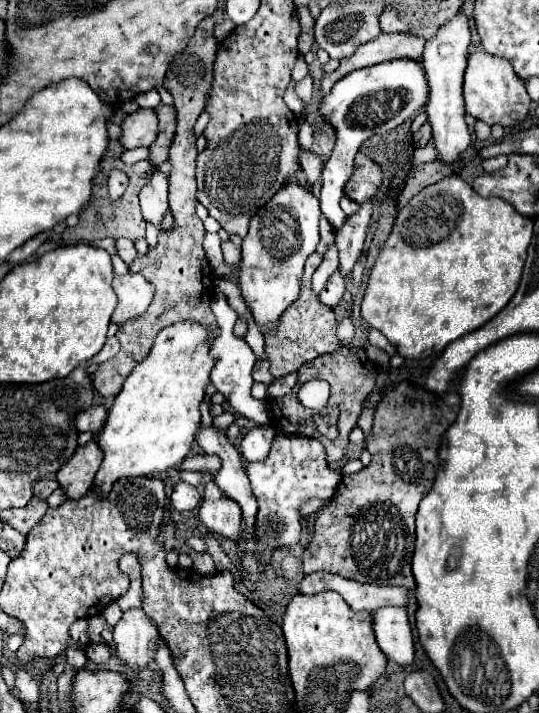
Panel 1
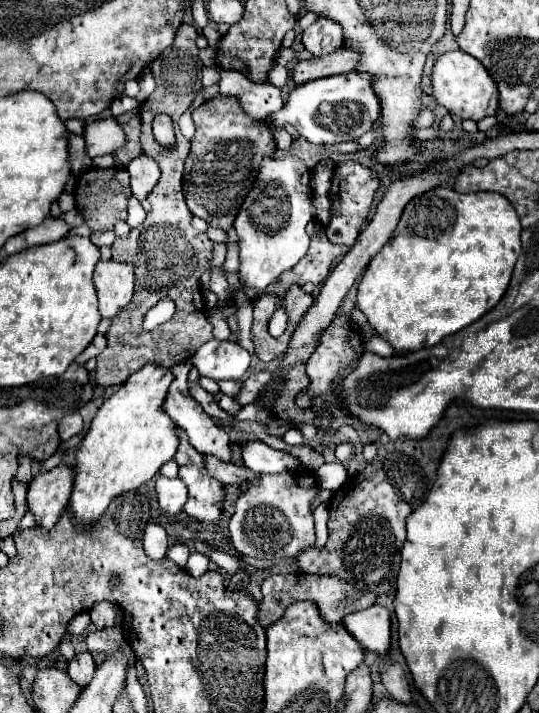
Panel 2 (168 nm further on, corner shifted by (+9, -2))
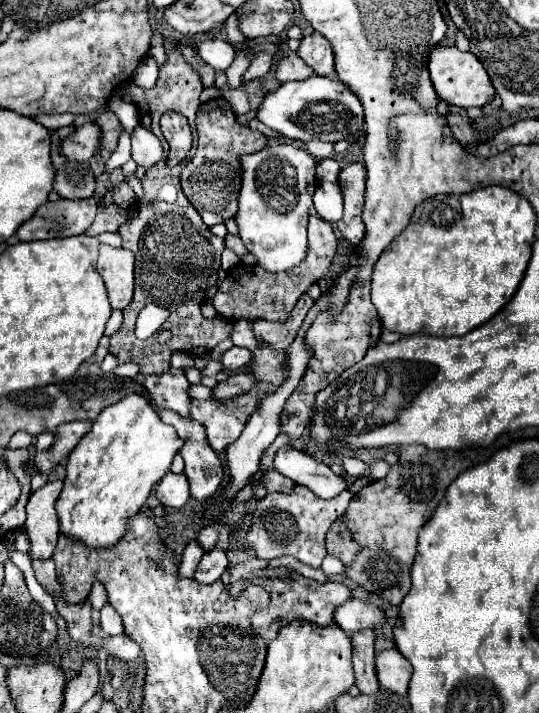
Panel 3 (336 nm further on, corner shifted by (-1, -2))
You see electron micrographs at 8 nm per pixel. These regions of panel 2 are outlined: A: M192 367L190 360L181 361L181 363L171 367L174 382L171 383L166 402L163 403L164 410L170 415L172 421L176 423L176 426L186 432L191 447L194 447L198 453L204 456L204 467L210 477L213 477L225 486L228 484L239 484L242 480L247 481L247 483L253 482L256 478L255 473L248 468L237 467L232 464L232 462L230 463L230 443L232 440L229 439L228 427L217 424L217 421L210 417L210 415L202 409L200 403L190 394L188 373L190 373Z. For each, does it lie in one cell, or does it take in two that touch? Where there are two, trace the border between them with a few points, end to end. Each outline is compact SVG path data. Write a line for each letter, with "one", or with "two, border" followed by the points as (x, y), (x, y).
A: two, border (204, 456), (213, 455), (229, 462)

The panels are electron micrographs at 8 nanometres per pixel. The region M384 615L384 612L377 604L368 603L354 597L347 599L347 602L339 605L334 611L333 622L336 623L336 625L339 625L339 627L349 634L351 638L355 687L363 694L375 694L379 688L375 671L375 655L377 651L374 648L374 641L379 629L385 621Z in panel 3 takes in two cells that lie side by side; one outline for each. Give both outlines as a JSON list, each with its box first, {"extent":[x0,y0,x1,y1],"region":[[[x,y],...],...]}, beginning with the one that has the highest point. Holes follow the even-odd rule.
[{"extent":[333,597,385,632],"region":[[[351,597],[334,611],[333,622],[344,632],[379,631],[385,621],[384,612],[377,604]]]},{"extent":[349,630,379,694],"region":[[[363,630],[349,634],[352,642],[353,671],[355,673],[355,687],[363,694],[375,694],[379,684],[375,671],[374,648],[378,631]]]}]

